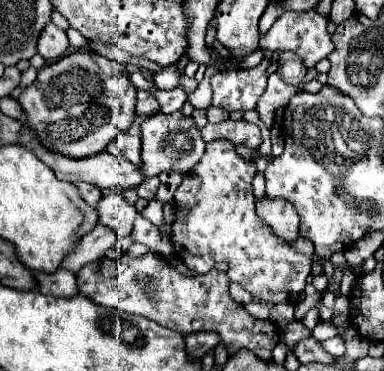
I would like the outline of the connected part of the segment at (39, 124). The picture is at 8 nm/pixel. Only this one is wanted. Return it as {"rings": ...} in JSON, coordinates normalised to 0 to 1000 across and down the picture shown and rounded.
{"rings":[[[221,135],[122,173],[102,189],[96,216],[44,264],[70,313],[65,334],[133,410],[195,431],[273,410],[279,388],[289,388],[305,361],[331,356],[352,323],[357,243],[331,205],[310,199],[310,183],[315,173]]]}

